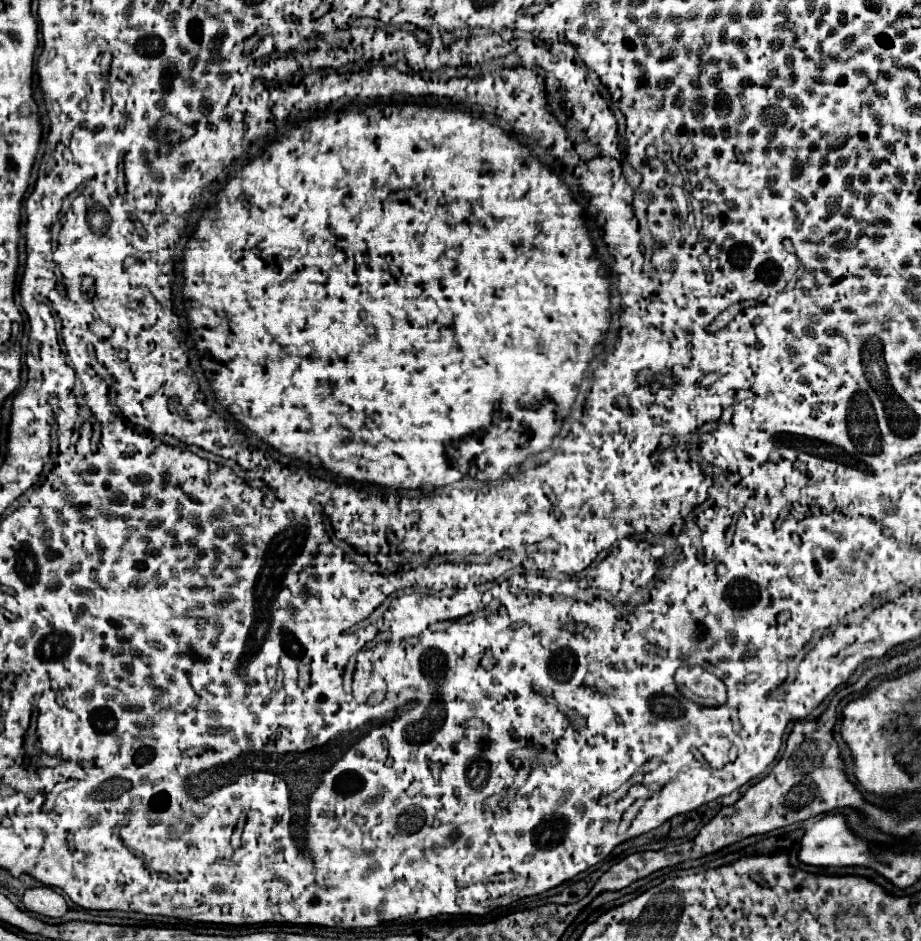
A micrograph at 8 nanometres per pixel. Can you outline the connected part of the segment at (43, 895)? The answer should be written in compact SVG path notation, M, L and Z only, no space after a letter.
M50 886L28 888L22 896L22 902L24 902L26 910L36 912L36 914L44 914L50 918L60 918L68 910L66 900L56 890L52 890Z

